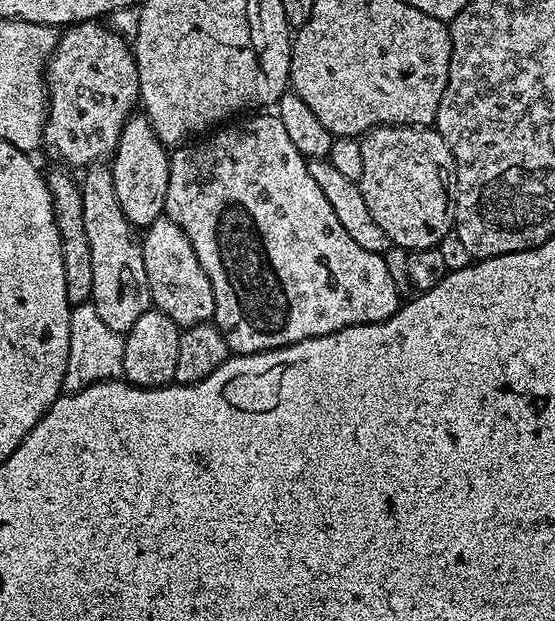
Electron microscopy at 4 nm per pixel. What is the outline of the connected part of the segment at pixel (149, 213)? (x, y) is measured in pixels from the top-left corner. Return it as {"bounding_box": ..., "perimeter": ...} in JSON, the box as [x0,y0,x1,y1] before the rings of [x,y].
{"bounding_box":[111,116,170,231],"perimeter":[[[147,116],[130,117],[119,137],[117,150],[113,152],[111,168],[119,207],[123,207],[123,215],[127,215],[129,222],[138,231],[148,229],[165,212],[170,156],[170,150],[161,142]]]}

